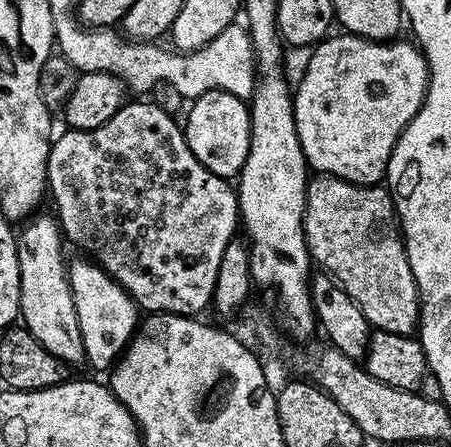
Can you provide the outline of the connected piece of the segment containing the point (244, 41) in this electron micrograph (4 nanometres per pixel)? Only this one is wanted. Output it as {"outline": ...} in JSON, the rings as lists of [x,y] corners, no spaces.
{"outline":[[[234,22],[215,36],[201,49],[180,52],[159,47],[158,43],[138,43],[137,52],[143,61],[145,91],[149,92],[158,83],[171,84],[185,100],[194,100],[209,91],[229,92],[238,98],[248,99],[254,94],[257,81],[255,53],[246,27]]]}

